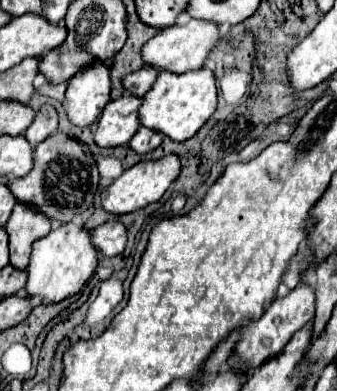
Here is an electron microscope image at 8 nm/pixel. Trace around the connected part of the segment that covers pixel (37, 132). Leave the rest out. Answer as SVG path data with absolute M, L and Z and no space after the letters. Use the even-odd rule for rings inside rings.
M47 103L37 111L33 123L27 127L25 139L35 147L41 141L45 141L49 135L53 135L55 131L57 131L57 111Z

